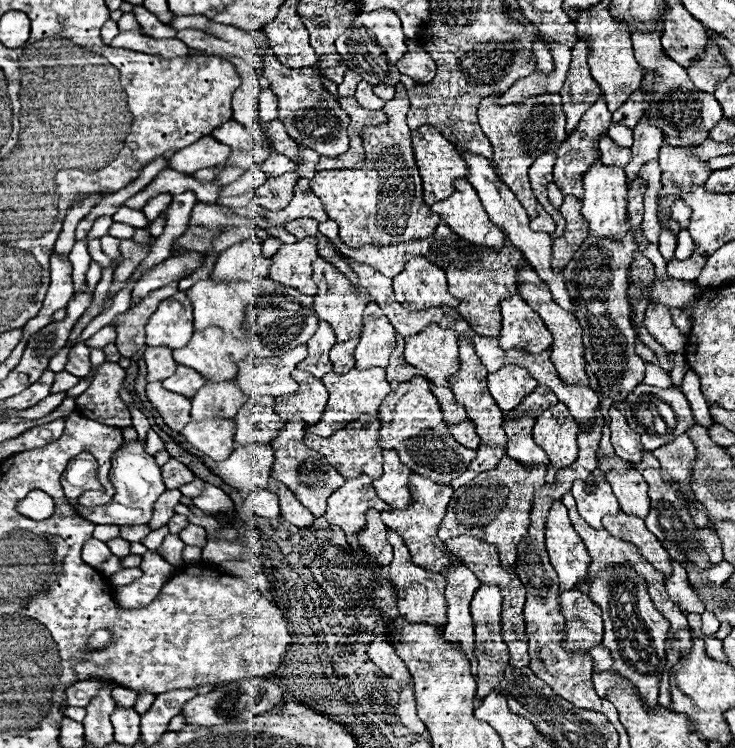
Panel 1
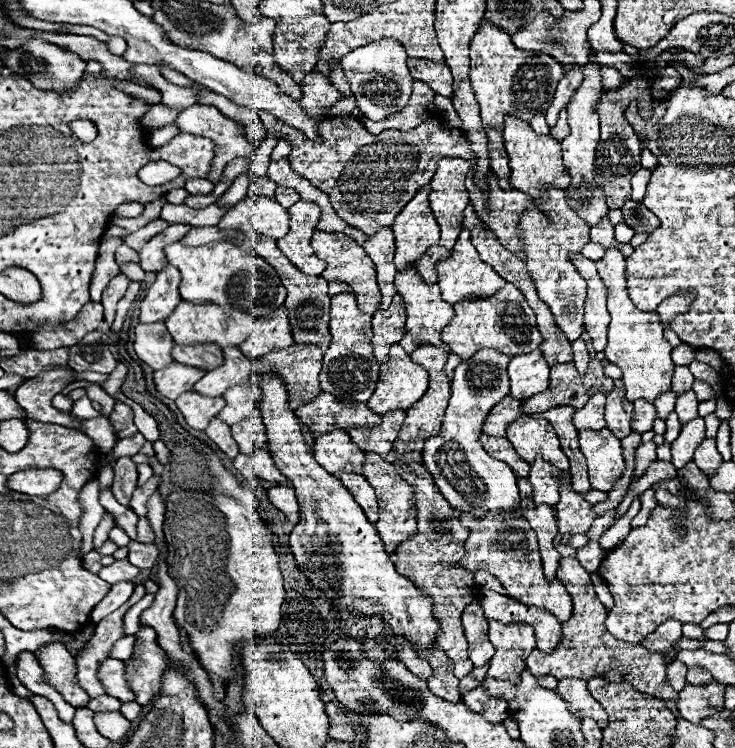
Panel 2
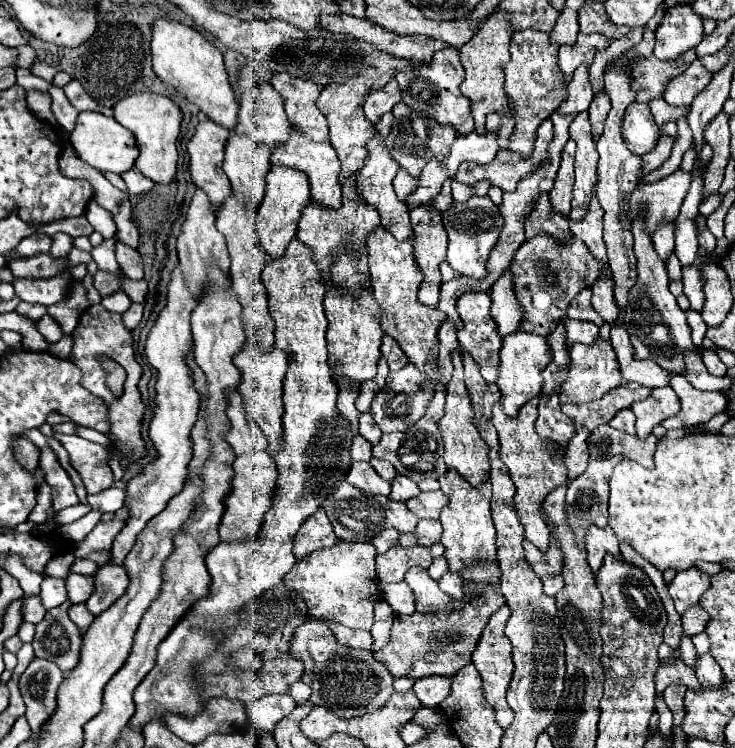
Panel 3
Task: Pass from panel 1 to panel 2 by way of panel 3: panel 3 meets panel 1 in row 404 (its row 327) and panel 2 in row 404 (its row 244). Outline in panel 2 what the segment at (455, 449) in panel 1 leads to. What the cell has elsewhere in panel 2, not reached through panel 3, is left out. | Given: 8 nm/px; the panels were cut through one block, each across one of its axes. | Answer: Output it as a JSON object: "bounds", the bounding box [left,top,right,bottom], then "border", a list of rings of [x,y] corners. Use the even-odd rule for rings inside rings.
{"bounds":[368,344,426,416],"border":[[[394,344],[390,348],[390,360],[380,366],[380,378],[368,406],[380,416],[390,410],[408,410],[422,398],[426,388],[426,370],[414,364],[400,344]]]}

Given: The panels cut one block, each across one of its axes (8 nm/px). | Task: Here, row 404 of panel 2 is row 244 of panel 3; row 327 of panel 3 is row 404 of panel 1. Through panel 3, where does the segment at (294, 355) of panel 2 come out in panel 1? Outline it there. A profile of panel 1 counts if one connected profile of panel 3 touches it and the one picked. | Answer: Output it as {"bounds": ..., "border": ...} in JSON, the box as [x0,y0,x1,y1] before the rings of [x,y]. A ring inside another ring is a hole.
{"bounds":[274,368,328,424],"border":[[[298,368],[292,372],[292,378],[300,384],[300,388],[294,394],[278,396],[274,412],[282,416],[282,420],[300,418],[306,424],[316,424],[322,418],[328,402],[326,388],[322,386],[320,378],[314,378]]]}

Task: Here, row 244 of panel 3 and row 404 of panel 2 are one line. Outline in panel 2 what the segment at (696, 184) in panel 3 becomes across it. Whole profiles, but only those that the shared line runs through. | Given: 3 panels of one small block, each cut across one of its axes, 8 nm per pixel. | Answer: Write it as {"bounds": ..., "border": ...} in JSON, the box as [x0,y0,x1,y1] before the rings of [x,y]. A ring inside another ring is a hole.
{"bounds":[676,390,698,426],"border":[[[690,390],[690,392],[684,392],[684,394],[680,394],[678,398],[676,398],[676,414],[680,416],[680,424],[684,426],[684,424],[688,424],[690,420],[694,420],[694,418],[698,418],[698,400],[696,400],[696,396],[694,396],[694,392]]]}

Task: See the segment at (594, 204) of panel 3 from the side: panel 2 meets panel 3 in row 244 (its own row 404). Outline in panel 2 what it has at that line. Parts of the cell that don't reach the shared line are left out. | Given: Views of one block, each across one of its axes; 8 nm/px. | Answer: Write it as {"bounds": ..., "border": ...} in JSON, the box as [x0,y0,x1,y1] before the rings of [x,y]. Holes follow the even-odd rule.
{"bounds":[574,394,606,430],"border":[[[594,394],[588,404],[574,414],[574,426],[578,430],[604,430],[606,420],[604,420],[604,404],[606,396],[604,394]]]}

